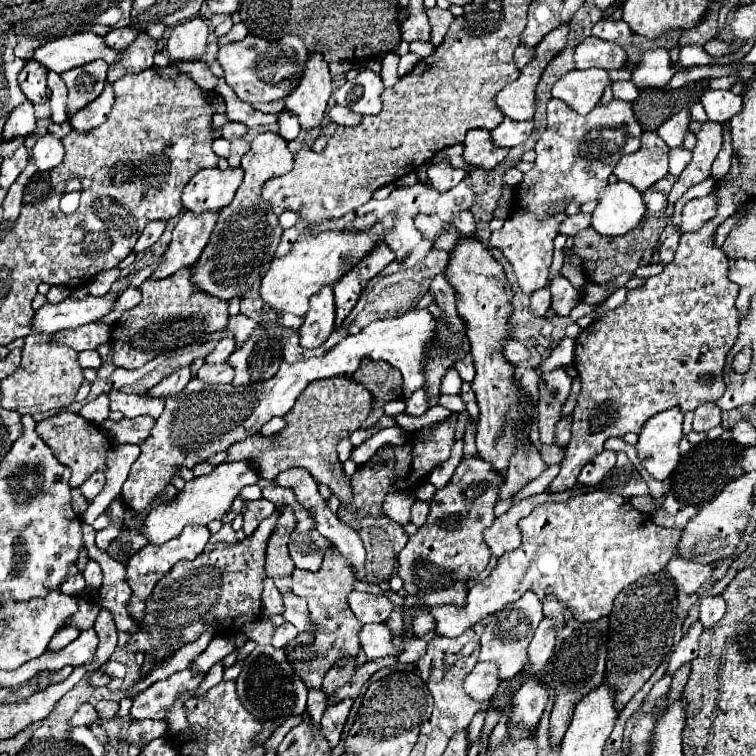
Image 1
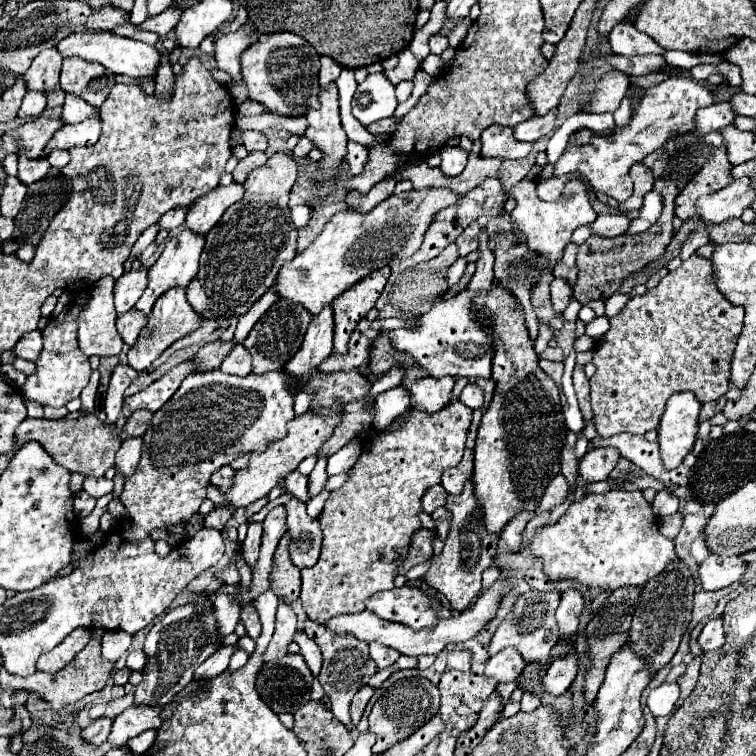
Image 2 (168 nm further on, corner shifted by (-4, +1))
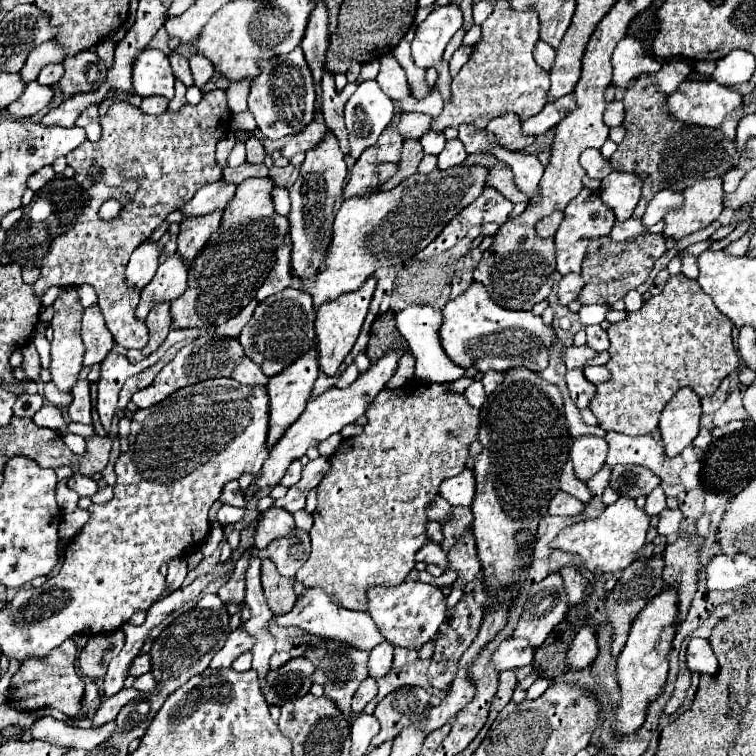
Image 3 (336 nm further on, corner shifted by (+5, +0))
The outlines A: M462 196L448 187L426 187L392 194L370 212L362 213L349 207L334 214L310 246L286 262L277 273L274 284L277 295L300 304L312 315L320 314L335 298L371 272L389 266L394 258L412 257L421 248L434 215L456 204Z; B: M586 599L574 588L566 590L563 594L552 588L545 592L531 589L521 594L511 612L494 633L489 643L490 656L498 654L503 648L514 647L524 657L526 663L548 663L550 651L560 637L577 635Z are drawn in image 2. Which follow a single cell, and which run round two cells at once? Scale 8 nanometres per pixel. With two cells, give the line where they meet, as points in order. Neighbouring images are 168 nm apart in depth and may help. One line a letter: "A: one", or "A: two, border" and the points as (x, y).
A: one
B: two, border (562, 594), (554, 613), (556, 627), (561, 636)

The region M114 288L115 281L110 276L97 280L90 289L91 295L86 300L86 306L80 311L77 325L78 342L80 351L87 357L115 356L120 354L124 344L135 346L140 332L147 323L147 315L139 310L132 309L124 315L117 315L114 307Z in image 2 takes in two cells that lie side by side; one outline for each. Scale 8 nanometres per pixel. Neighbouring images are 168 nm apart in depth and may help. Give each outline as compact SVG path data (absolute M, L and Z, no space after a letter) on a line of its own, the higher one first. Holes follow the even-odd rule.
M110 276L97 280L90 289L91 295L86 300L86 306L80 311L77 325L78 342L80 351L87 357L119 355L120 351L122 351L122 346L125 344L115 326L117 312L114 307L114 288L115 281Z
M132 309L124 315L117 315L115 326L122 336L123 342L128 346L135 346L140 332L145 328L147 315L139 310Z

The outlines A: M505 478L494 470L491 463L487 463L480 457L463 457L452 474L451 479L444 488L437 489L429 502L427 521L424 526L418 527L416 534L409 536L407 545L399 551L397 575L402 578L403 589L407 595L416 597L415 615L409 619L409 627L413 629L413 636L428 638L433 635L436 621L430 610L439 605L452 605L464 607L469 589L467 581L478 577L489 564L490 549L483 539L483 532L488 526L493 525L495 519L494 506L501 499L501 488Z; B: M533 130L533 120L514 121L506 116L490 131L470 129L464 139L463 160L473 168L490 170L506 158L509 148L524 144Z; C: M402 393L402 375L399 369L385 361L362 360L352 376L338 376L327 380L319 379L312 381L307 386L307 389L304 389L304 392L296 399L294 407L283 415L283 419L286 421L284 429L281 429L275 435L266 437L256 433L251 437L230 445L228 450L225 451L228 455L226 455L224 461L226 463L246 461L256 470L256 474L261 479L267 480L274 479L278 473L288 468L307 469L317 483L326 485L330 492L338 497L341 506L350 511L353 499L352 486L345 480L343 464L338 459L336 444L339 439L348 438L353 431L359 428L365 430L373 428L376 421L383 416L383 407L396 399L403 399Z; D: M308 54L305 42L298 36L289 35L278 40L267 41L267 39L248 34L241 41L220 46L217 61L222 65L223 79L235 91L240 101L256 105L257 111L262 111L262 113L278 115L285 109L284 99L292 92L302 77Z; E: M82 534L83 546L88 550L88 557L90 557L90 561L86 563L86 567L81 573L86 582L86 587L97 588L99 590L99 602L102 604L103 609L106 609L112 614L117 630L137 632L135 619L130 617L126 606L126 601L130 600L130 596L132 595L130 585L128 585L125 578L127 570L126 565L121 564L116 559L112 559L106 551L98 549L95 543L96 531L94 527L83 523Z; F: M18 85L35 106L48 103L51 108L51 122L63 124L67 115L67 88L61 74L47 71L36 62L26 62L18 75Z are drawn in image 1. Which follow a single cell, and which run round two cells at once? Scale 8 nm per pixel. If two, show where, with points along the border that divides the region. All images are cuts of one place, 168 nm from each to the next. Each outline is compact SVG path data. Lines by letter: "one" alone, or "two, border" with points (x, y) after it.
A: one
B: two, border (489, 131), (490, 140), (493, 144), (508, 148)
C: two, border (350, 377), (359, 381), (371, 394), (372, 398), (370, 412), (360, 425), (361, 427)
D: two, border (283, 99), (258, 103), (256, 105)
E: two, border (90, 560), (92, 559), (101, 569), (102, 581), (99, 588)
F: two, border (49, 71), (46, 74), (48, 102)

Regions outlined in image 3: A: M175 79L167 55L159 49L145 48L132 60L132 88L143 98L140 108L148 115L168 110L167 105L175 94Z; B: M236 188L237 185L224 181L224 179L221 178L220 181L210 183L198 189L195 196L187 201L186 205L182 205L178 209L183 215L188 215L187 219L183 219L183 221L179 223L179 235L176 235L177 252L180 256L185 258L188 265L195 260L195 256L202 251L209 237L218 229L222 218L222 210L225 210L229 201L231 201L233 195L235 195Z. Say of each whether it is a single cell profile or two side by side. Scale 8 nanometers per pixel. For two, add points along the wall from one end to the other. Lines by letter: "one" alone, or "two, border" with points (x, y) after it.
A: two, border (143, 98), (154, 94), (165, 96), (169, 100)
B: two, border (221, 210), (217, 208), (204, 214), (188, 216)

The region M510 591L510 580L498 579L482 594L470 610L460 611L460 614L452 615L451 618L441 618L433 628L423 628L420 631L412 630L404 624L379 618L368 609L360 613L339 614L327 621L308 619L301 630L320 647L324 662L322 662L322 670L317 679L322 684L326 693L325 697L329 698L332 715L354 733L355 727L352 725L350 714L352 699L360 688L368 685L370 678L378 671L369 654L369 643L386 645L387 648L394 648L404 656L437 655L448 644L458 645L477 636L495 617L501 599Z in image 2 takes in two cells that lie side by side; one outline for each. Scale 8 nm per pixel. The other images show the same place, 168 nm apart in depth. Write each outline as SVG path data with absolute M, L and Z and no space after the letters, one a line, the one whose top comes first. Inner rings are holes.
M498 579L492 584L476 601L473 608L460 611L460 614L452 615L451 618L441 618L433 628L423 628L420 631L412 630L404 624L398 624L384 620L376 616L374 612L364 609L360 613L339 614L327 621L322 620L323 626L339 636L350 635L354 639L362 640L365 643L379 643L387 648L394 648L400 655L420 657L423 655L437 655L442 652L448 644L458 645L477 636L489 621L495 617L499 610L501 599L511 591L510 580Z
M308 619L301 630L320 647L324 662L322 662L322 670L320 670L317 679L322 684L326 693L325 697L329 698L332 715L354 733L355 727L352 725L350 714L352 699L360 688L368 685L370 678L378 671L369 654L369 643L354 639L350 635L339 636L323 626L320 620Z

